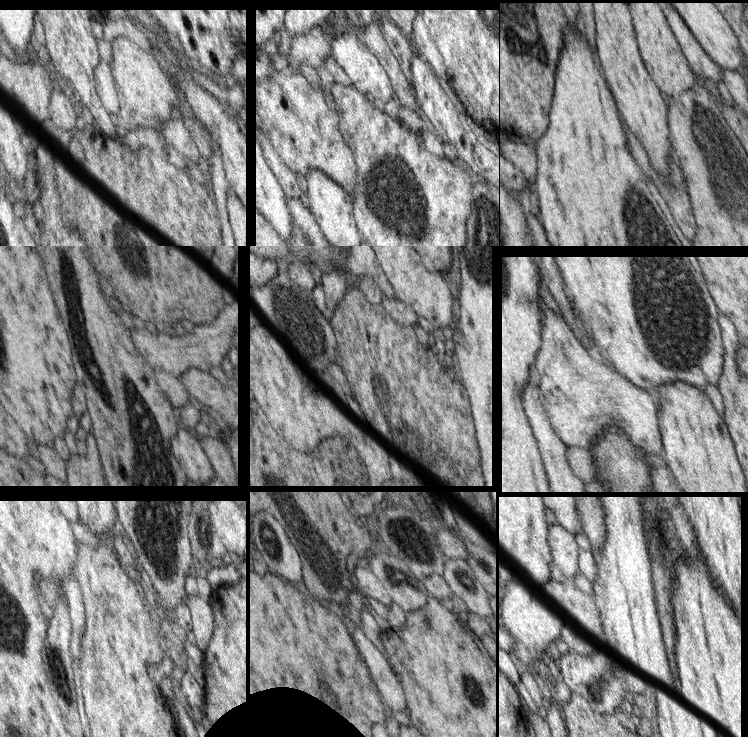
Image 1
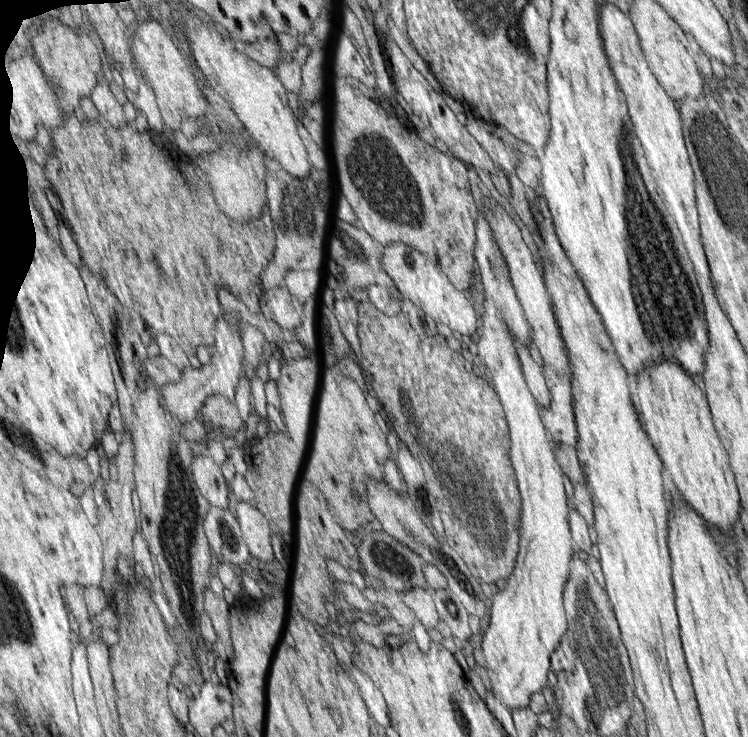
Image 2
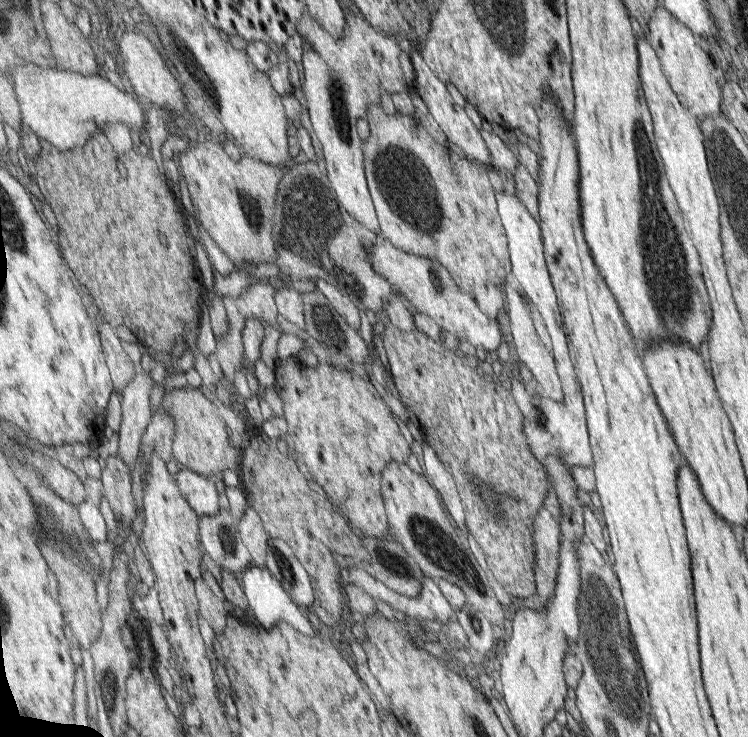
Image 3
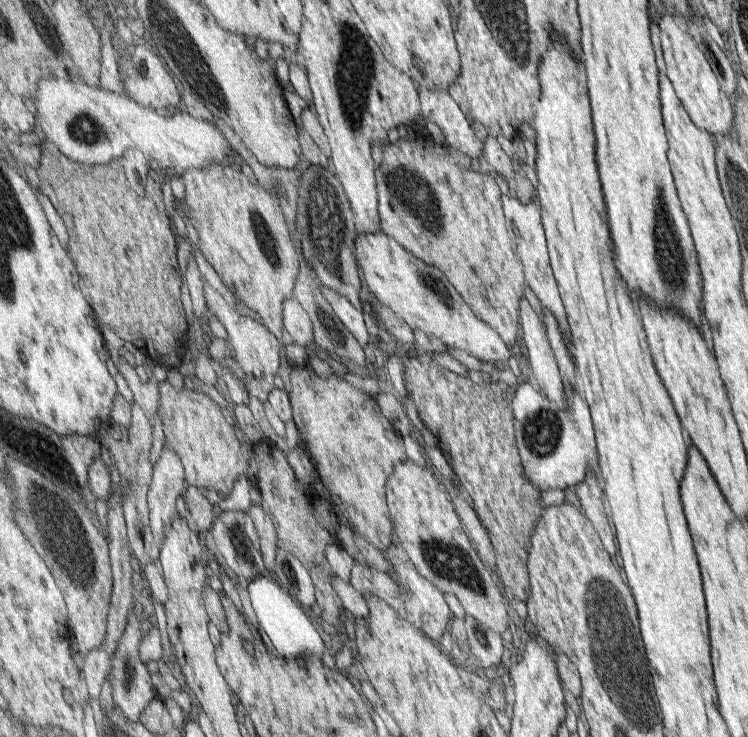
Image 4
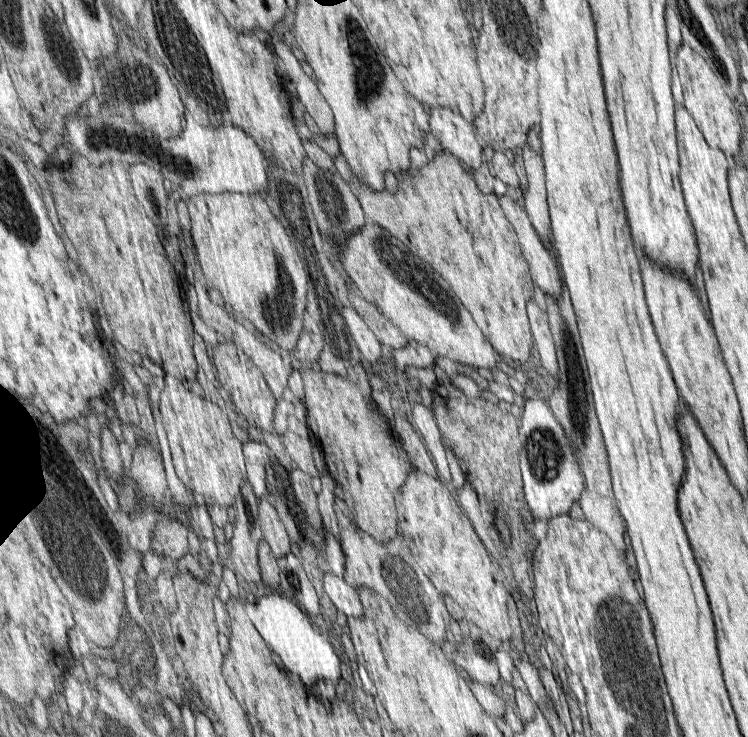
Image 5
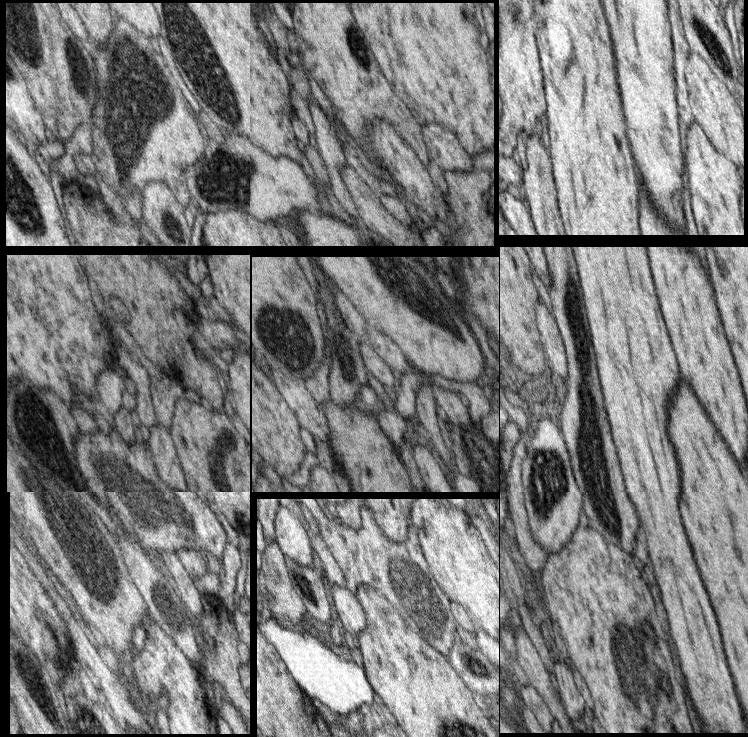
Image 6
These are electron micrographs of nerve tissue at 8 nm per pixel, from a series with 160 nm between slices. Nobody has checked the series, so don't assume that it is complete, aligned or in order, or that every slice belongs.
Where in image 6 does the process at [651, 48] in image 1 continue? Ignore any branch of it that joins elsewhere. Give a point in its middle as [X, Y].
[716, 113]

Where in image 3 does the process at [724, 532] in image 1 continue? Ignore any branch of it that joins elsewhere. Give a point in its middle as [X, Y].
[701, 430]

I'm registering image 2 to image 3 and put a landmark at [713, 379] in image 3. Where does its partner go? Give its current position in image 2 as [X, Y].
[707, 379]

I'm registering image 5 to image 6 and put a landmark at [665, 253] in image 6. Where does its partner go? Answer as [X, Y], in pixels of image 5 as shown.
[664, 252]

